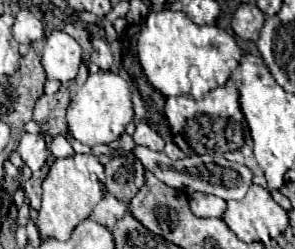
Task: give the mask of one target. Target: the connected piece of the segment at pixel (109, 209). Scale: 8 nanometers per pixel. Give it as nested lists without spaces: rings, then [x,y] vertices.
[[[105,193],[105,197],[103,197],[103,199],[97,203],[97,207],[93,209],[91,219],[97,221],[97,223],[101,223],[101,225],[105,225],[107,229],[113,229],[115,221],[117,221],[119,217],[123,217],[123,213],[125,213],[127,209],[129,209],[129,207],[127,207],[125,203],[117,201],[113,195]]]

